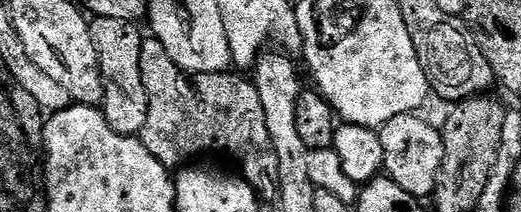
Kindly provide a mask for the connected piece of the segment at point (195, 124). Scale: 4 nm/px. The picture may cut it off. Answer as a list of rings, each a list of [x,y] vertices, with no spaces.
[[[153,38],[143,39],[140,46],[140,74],[144,90],[148,94],[148,118],[142,127],[140,139],[148,154],[155,156],[168,170],[178,170],[189,165],[193,156],[202,156],[205,152],[223,152],[226,156],[234,156],[239,170],[242,171],[238,171],[241,179],[255,190],[275,187],[278,159],[272,146],[272,137],[268,134],[264,106],[260,103],[260,94],[253,79],[246,77],[245,80],[242,77],[245,75],[235,74],[233,71],[216,74],[188,73],[176,66],[176,62],[168,58],[168,50],[164,50],[164,46],[160,46],[160,42]]]

